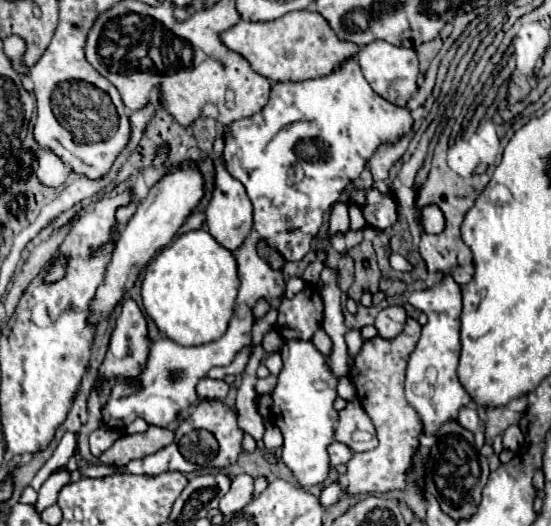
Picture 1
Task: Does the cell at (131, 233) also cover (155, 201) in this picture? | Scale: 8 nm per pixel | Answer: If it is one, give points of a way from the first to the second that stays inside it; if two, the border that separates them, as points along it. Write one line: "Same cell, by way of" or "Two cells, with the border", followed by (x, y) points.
Same cell, by way of (147, 218)

